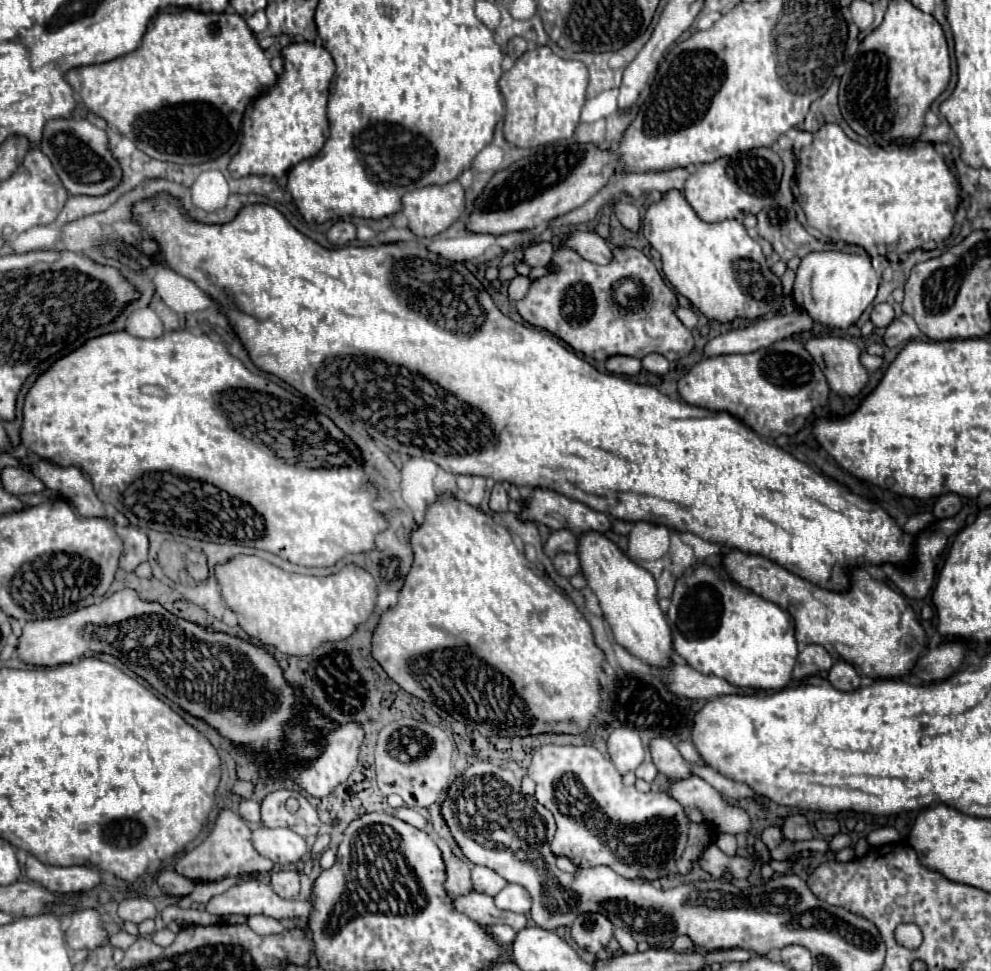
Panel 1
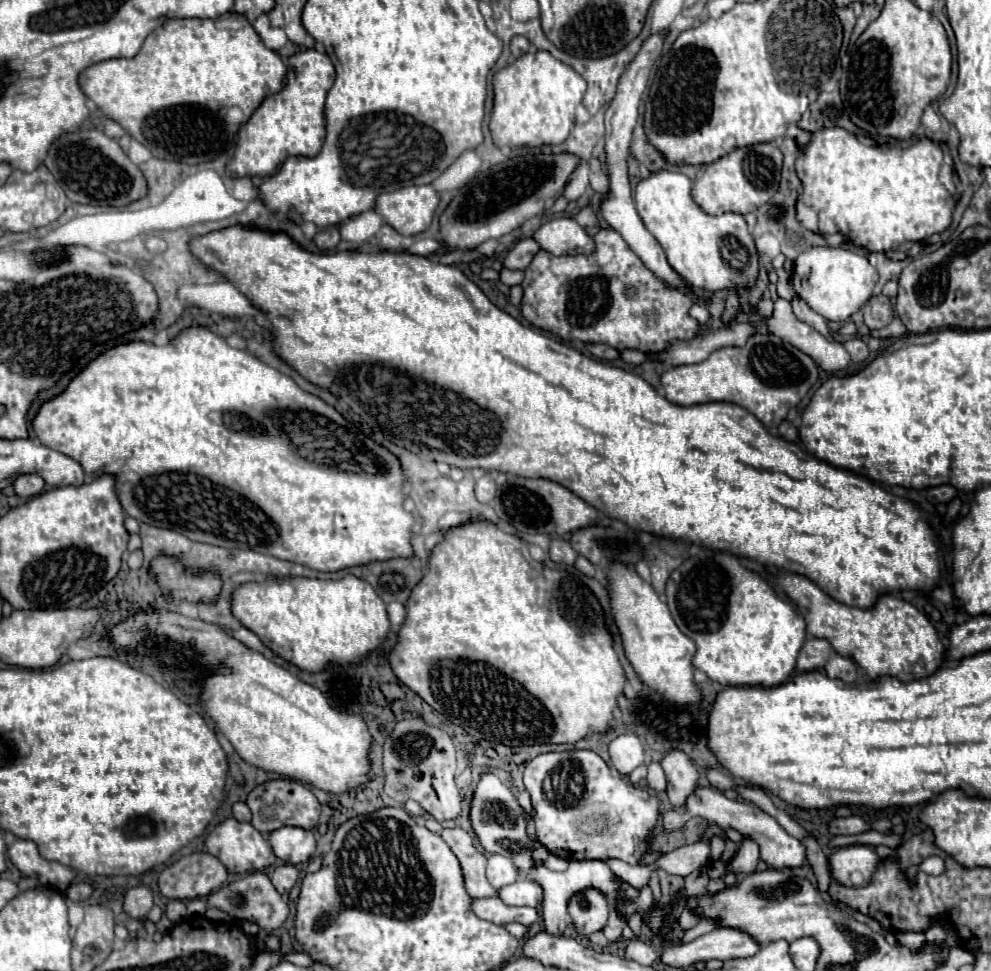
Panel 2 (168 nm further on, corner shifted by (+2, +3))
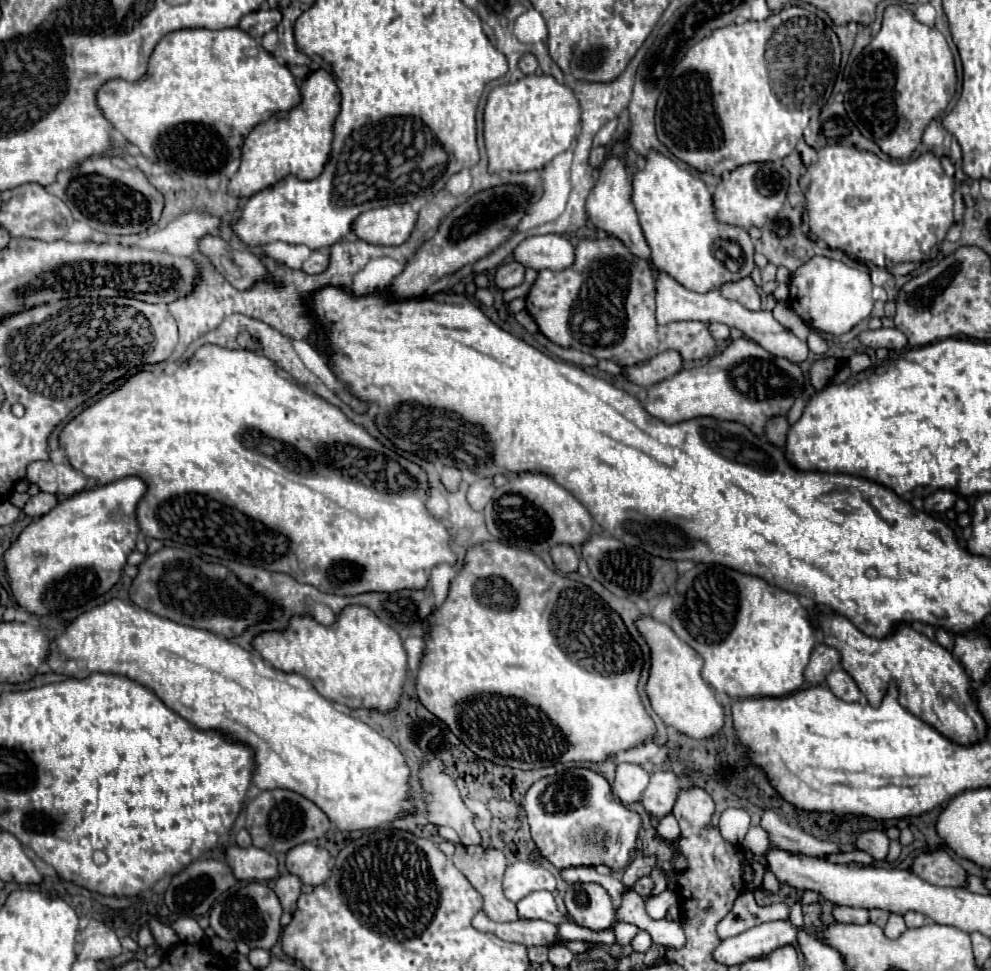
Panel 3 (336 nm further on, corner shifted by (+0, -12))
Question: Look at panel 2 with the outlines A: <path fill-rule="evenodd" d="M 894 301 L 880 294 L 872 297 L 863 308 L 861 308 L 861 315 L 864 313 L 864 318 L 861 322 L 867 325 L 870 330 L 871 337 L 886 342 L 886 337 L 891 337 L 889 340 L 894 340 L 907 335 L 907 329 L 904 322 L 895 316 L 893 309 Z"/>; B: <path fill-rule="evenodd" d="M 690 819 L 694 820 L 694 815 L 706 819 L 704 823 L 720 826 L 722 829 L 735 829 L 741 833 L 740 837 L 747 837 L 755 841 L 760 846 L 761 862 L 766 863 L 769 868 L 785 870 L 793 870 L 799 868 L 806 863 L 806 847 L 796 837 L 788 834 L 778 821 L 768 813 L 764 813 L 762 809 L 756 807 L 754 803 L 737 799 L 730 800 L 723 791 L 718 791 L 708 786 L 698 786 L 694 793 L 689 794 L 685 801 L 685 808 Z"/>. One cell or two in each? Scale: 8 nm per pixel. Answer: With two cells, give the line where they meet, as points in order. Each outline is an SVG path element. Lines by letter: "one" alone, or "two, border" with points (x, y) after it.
A: two, border (894, 315), (883, 327), (870, 330)
B: one

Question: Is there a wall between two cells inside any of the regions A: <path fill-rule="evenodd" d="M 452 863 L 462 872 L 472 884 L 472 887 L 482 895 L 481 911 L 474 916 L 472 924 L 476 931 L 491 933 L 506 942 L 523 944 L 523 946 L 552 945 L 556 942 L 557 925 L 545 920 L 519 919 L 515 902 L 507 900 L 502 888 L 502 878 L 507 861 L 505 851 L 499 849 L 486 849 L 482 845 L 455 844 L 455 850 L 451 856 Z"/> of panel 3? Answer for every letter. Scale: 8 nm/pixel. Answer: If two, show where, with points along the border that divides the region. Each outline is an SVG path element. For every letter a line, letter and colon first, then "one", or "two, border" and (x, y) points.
A: two, border (480, 911), (483, 911), (495, 921), (518, 919)

